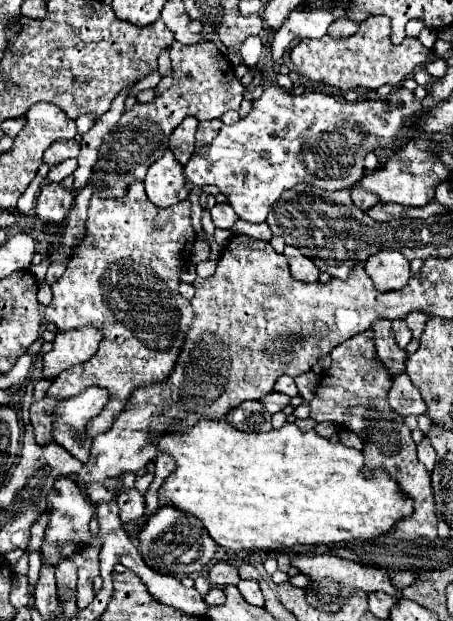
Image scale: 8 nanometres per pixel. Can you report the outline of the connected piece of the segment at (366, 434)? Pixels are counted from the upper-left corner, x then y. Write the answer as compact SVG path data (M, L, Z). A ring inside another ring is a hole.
M372 330L360 332L350 340L342 342L332 350L332 366L324 372L322 382L310 400L310 418L316 416L320 422L338 422L340 426L356 432L364 442L364 476L372 476L376 468L384 468L390 478L394 478L400 490L412 500L414 512L412 516L404 516L396 526L388 532L394 538L402 540L428 540L434 542L436 536L436 504L430 486L430 474L424 464L416 458L416 444L410 438L410 430L406 428L400 414L396 414L388 404L388 390L392 386L392 378L386 366L380 362L374 350Z

